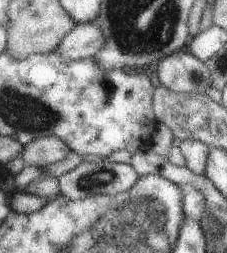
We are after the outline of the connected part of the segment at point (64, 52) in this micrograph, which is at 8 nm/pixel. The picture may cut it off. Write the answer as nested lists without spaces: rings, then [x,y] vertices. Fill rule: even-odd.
[[[98,22],[78,24],[62,41],[56,51],[62,57],[80,60],[94,58],[102,49],[105,37]]]

